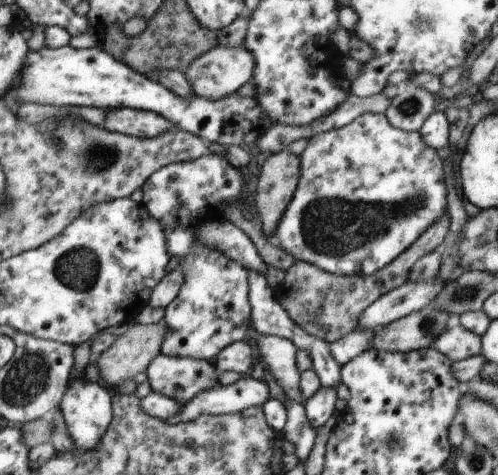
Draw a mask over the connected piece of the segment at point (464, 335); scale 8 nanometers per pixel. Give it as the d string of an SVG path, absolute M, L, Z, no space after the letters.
M462 325L454 326L444 330L433 348L436 348L440 354L448 356L452 361L459 361L480 355L482 352L482 338L470 330L466 330Z

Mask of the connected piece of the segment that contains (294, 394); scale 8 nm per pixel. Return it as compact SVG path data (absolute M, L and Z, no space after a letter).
M259 333L253 336L256 356L260 358L266 370L271 372L274 380L284 390L290 400L305 404L300 396L301 372L296 368L297 345L287 338Z

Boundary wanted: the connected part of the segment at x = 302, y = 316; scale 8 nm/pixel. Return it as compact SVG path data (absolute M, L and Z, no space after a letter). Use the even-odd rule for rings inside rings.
M448 211L444 212L416 242L412 243L398 258L395 258L370 276L360 274L350 276L336 276L326 270L316 268L314 264L304 261L295 261L286 271L284 284L280 286L278 302L288 313L294 324L298 324L304 332L318 336L332 344L346 336L349 332L358 328L358 316L374 304L384 294L398 288L409 279L410 270L423 256L441 249L450 230L450 216Z

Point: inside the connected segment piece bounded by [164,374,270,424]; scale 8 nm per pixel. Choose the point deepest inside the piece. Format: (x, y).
(247, 392)

